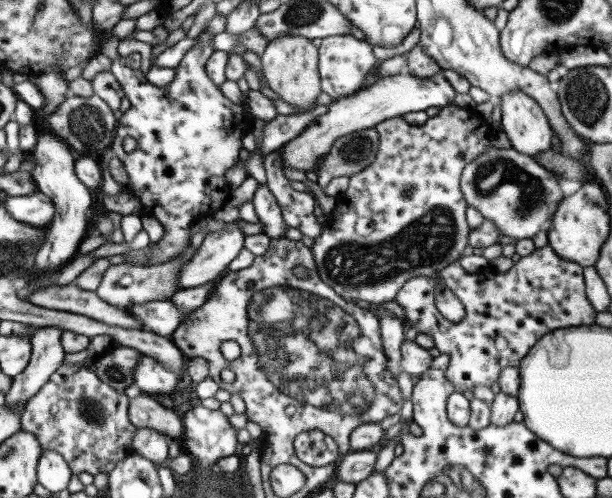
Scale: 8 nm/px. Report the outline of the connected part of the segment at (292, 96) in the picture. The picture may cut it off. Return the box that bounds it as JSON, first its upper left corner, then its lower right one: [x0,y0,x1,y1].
[260,35,323,112]

